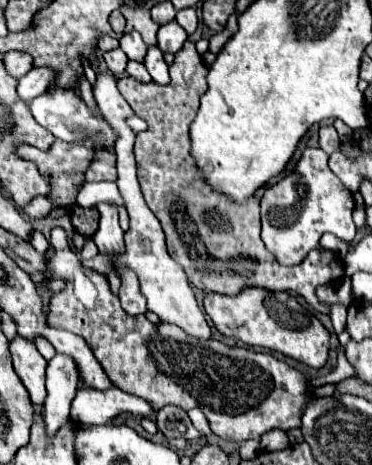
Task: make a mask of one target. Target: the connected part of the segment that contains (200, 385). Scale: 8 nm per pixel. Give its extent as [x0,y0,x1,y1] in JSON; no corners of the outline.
[43,227,309,443]

